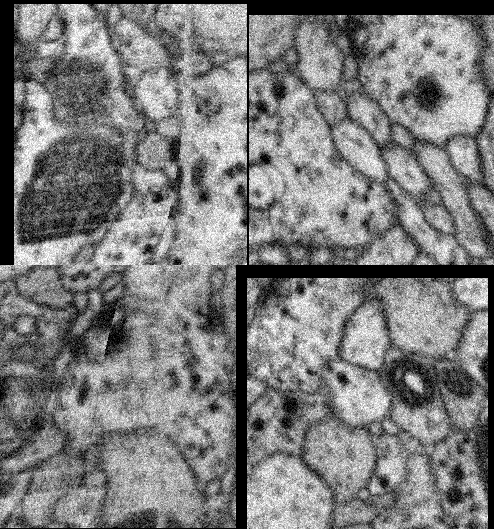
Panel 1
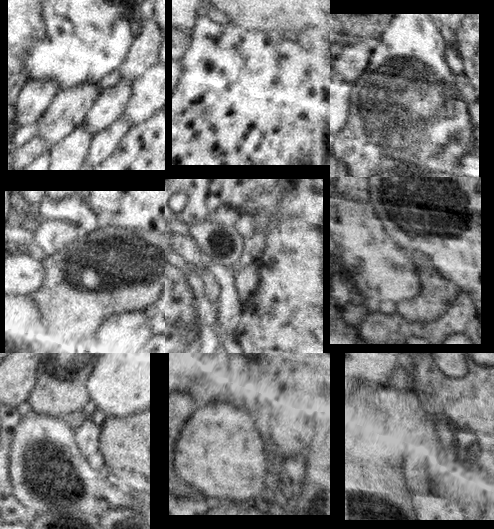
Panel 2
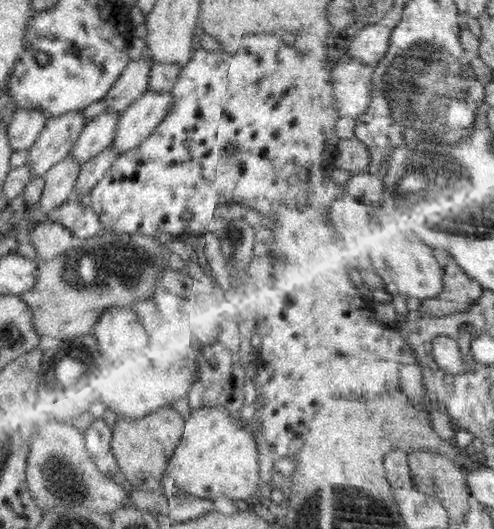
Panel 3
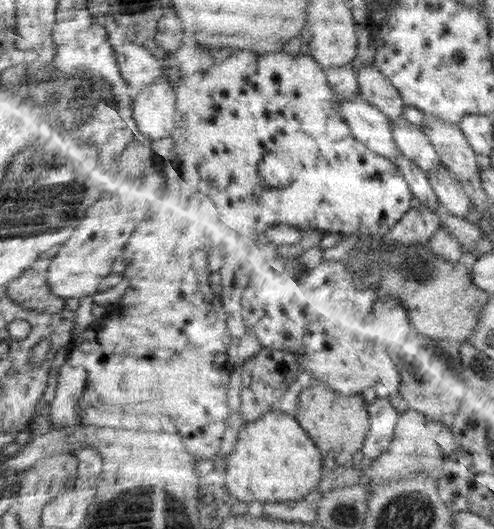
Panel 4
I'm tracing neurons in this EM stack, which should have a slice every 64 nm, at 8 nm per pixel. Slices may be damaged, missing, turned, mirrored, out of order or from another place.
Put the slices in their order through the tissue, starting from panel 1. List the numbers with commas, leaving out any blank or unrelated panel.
1, 4, 3, 2

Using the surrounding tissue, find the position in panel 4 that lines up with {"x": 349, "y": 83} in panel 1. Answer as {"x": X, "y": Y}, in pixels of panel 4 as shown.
{"x": 365, "y": 67}

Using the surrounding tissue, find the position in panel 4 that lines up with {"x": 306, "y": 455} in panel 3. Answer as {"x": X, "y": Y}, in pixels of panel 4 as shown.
{"x": 178, "y": 456}

